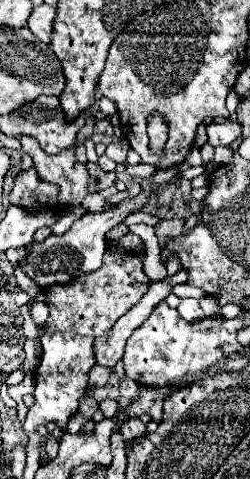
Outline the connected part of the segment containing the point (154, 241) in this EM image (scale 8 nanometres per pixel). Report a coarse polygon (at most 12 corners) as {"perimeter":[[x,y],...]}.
{"perimeter":[[144,223],[129,231],[145,243],[144,272],[151,282],[168,276],[154,228]]}

